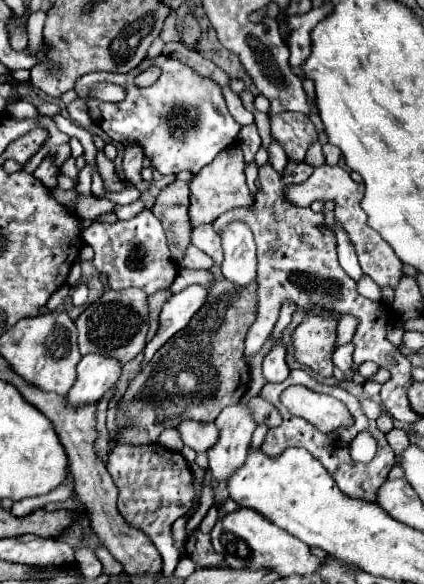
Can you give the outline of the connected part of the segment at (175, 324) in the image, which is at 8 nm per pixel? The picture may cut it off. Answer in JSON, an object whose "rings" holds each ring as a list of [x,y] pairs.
{"rings":[[[188,286],[182,292],[174,294],[162,308],[160,312],[160,330],[156,332],[156,336],[146,344],[144,348],[144,364],[148,364],[154,356],[154,352],[168,342],[178,330],[186,328],[190,318],[204,306],[206,302],[206,288],[204,286]]]}

